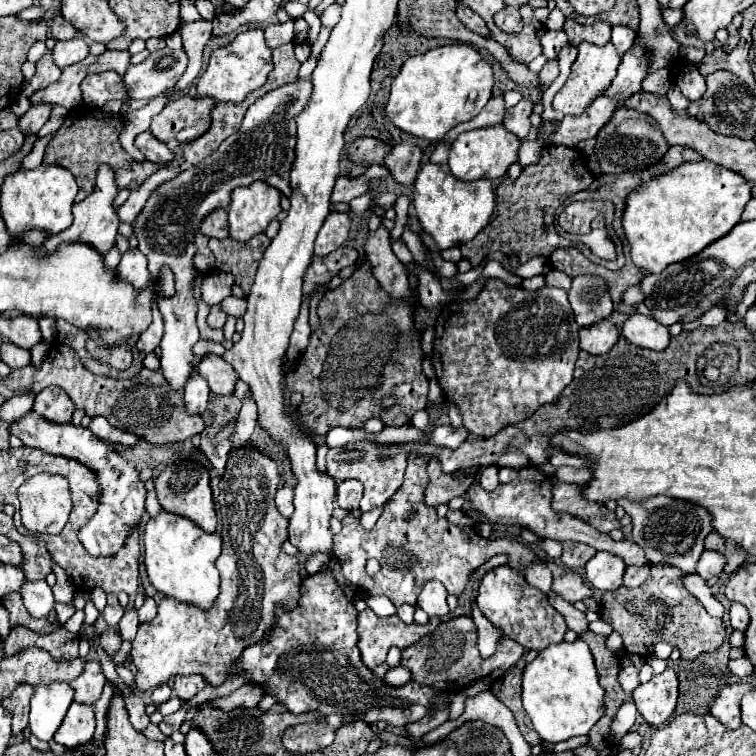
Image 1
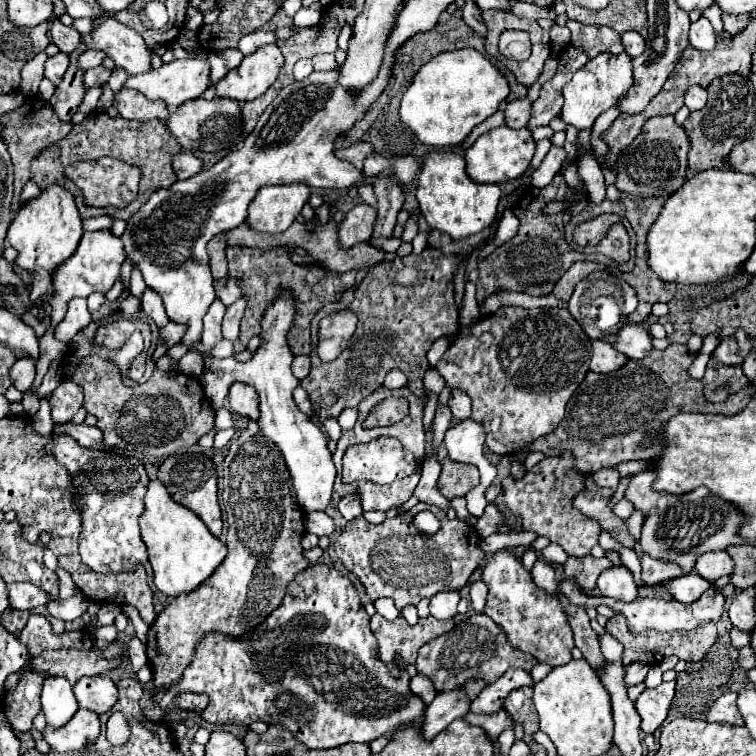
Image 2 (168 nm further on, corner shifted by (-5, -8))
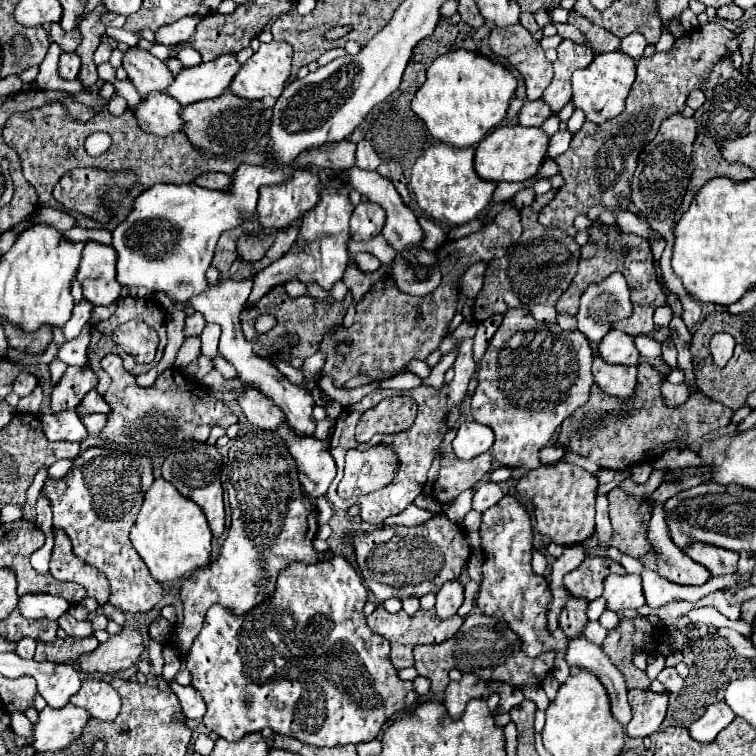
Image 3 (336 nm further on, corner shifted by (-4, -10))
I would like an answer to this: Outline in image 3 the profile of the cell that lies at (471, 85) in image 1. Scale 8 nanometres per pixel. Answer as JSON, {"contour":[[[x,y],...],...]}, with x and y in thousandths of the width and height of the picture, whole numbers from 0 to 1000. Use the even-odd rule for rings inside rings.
{"contour":[[[603,65],[582,73],[563,94],[561,112],[545,128],[545,147],[563,163],[569,179],[590,192],[624,194],[669,155],[683,120],[683,102],[659,81]]]}

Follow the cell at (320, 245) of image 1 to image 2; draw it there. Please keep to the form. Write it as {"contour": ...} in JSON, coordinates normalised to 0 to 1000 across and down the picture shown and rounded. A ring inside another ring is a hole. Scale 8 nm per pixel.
{"contour":[[[483,269],[467,274],[451,303],[448,303],[448,324],[451,327],[467,327],[472,321],[483,321],[491,316],[493,311],[493,298],[499,292],[499,276],[496,274],[488,274]]]}

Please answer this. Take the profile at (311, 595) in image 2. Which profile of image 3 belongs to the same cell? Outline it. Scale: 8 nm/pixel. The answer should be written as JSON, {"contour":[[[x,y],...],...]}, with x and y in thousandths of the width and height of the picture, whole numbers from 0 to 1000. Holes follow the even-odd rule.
{"contour":[[[442,737],[437,742],[426,739],[415,747],[402,747],[402,745],[386,745],[381,747],[376,755],[370,755],[368,761],[368,771],[365,771],[365,784],[360,787],[360,792],[344,798],[341,803],[336,803],[333,808],[328,808],[325,813],[307,813],[302,806],[296,806],[294,800],[280,800],[272,811],[272,819],[270,819],[270,829],[265,835],[265,840],[257,845],[257,853],[249,864],[249,872],[246,872],[246,885],[251,888],[254,893],[254,909],[259,909],[275,938],[267,948],[267,956],[272,959],[275,967],[283,967],[286,972],[296,975],[299,980],[312,980],[317,978],[320,972],[325,970],[339,970],[339,967],[347,967],[349,962],[357,962],[360,967],[365,970],[373,970],[373,972],[384,972],[399,983],[407,983],[407,985],[418,985],[418,988],[450,988],[450,985],[460,985],[460,983],[484,983],[484,980],[492,980],[500,975],[505,959],[521,946],[521,943],[529,943],[532,938],[545,938],[553,933],[553,917],[548,914],[545,909],[545,901],[532,901],[526,898],[524,893],[524,885],[521,880],[516,877],[516,851],[497,840],[495,835],[487,832],[484,827],[484,816],[479,811],[479,803],[481,798],[487,795],[487,782],[484,782],[484,774],[479,769],[479,763],[471,758],[471,753],[455,739],[455,737]]]}

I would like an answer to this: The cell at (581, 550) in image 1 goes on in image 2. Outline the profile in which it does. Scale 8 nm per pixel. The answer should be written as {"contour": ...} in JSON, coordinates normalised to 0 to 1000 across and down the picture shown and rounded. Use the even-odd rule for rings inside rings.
{"contour":[[[774,734],[774,737],[753,737],[747,742],[747,747],[745,747],[747,763],[750,766],[761,766],[763,774],[774,784],[782,784],[787,779],[787,769],[795,761],[795,755],[808,753],[808,750],[811,750],[811,745],[803,737],[787,739],[782,734]]]}

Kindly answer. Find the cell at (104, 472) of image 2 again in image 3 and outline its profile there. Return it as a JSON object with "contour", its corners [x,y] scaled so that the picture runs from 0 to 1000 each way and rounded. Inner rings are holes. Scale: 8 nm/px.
{"contour":[[[122,591],[122,594],[114,594],[111,599],[106,599],[98,607],[95,620],[87,626],[85,634],[79,634],[79,636],[61,636],[61,642],[58,642],[58,652],[69,663],[71,697],[87,702],[87,708],[95,716],[101,737],[106,737],[111,745],[127,750],[130,755],[135,755],[143,763],[146,784],[148,784],[146,798],[151,803],[161,806],[161,808],[169,808],[169,811],[196,808],[214,792],[212,771],[206,771],[198,763],[196,750],[183,737],[183,731],[175,724],[172,710],[169,710],[172,700],[175,700],[175,694],[180,689],[180,681],[183,681],[183,676],[188,671],[190,652],[196,649],[201,636],[204,636],[204,631],[201,631],[201,612],[193,604],[177,602],[177,599],[153,597],[153,594]]]}

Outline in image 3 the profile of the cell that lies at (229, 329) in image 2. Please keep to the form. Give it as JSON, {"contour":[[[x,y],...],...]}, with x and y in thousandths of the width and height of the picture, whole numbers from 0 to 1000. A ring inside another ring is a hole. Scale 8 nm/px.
{"contour":[[[442,245],[429,247],[423,269],[402,284],[397,311],[386,324],[386,329],[376,340],[370,340],[368,345],[362,345],[360,351],[354,351],[352,356],[336,364],[336,380],[333,380],[333,390],[328,393],[328,401],[339,401],[339,396],[354,388],[360,377],[378,374],[386,366],[394,366],[399,374],[418,372],[429,382],[437,382],[447,369],[452,369],[452,361],[463,343],[463,335],[458,332],[458,319],[463,316],[460,292],[463,292],[466,276],[468,274],[463,271],[458,250],[444,250]]]}

